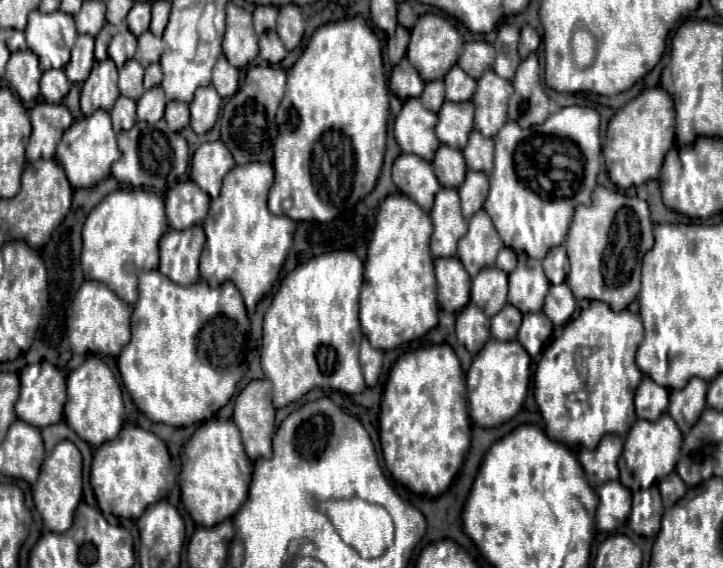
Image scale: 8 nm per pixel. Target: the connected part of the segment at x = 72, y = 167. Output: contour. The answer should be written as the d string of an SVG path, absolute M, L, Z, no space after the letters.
M96 110L96 114L76 120L60 140L56 148L56 162L60 162L72 182L72 188L90 188L100 180L110 176L110 166L120 160L120 150L116 146L116 134L106 110Z

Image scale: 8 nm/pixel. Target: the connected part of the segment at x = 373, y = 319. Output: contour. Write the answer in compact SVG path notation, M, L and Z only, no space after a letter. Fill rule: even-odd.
M394 194L380 202L360 292L360 326L378 350L392 350L416 340L438 324L436 278L428 246L430 236L432 220L412 198Z

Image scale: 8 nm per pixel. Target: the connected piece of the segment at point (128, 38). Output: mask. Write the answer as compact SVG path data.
M128 28L120 30L120 32L112 38L112 42L110 42L110 46L108 46L108 54L110 54L110 58L116 62L118 68L124 66L124 62L130 60L130 58L134 56L134 52L136 52L136 38L130 34Z

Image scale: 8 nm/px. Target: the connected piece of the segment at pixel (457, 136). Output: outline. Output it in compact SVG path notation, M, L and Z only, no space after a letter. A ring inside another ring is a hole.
M444 102L438 112L436 136L442 144L462 150L468 144L468 134L472 130L474 106L472 102Z

